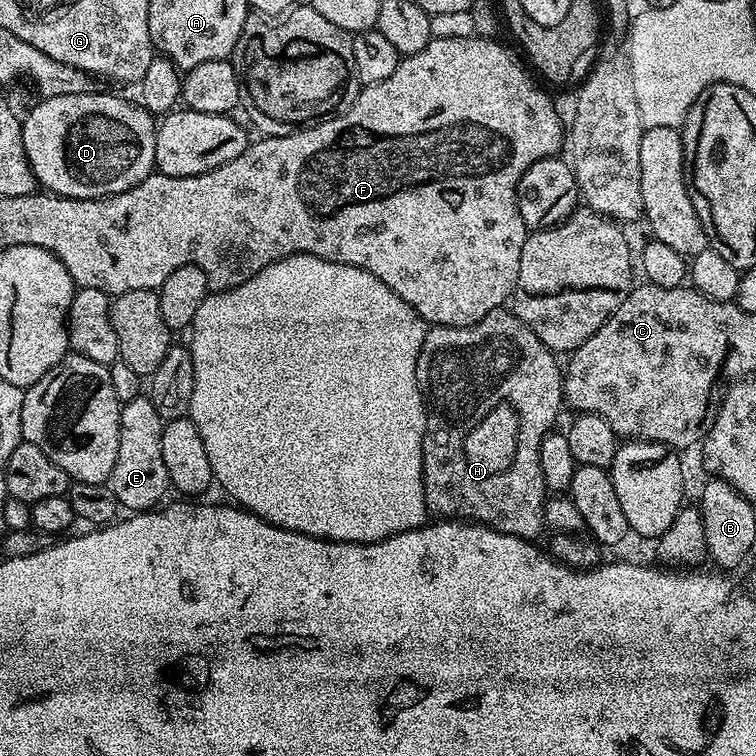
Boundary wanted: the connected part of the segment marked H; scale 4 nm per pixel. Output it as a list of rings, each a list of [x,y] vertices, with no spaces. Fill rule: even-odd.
[[[503,307],[494,309],[486,318],[474,322],[470,326],[442,328],[432,326],[425,331],[424,341],[416,363],[416,377],[420,383],[420,393],[424,395],[424,407],[427,411],[426,434],[422,446],[422,462],[424,463],[424,501],[429,513],[440,520],[459,520],[482,524],[485,528],[493,528],[502,534],[517,536],[523,540],[535,541],[544,527],[544,502],[546,489],[542,478],[542,462],[538,462],[538,450],[542,446],[542,438],[553,431],[556,415],[564,404],[564,382],[561,365],[556,365],[557,357],[548,351],[548,347],[530,331],[510,310]]]

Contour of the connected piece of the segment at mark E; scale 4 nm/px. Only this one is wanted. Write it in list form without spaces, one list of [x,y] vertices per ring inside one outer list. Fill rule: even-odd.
[[[144,394],[133,400],[123,401],[120,409],[120,437],[118,458],[114,462],[111,485],[121,509],[129,513],[146,512],[155,509],[167,492],[170,492],[166,462],[162,462],[162,430],[165,421],[154,410],[154,402]]]

